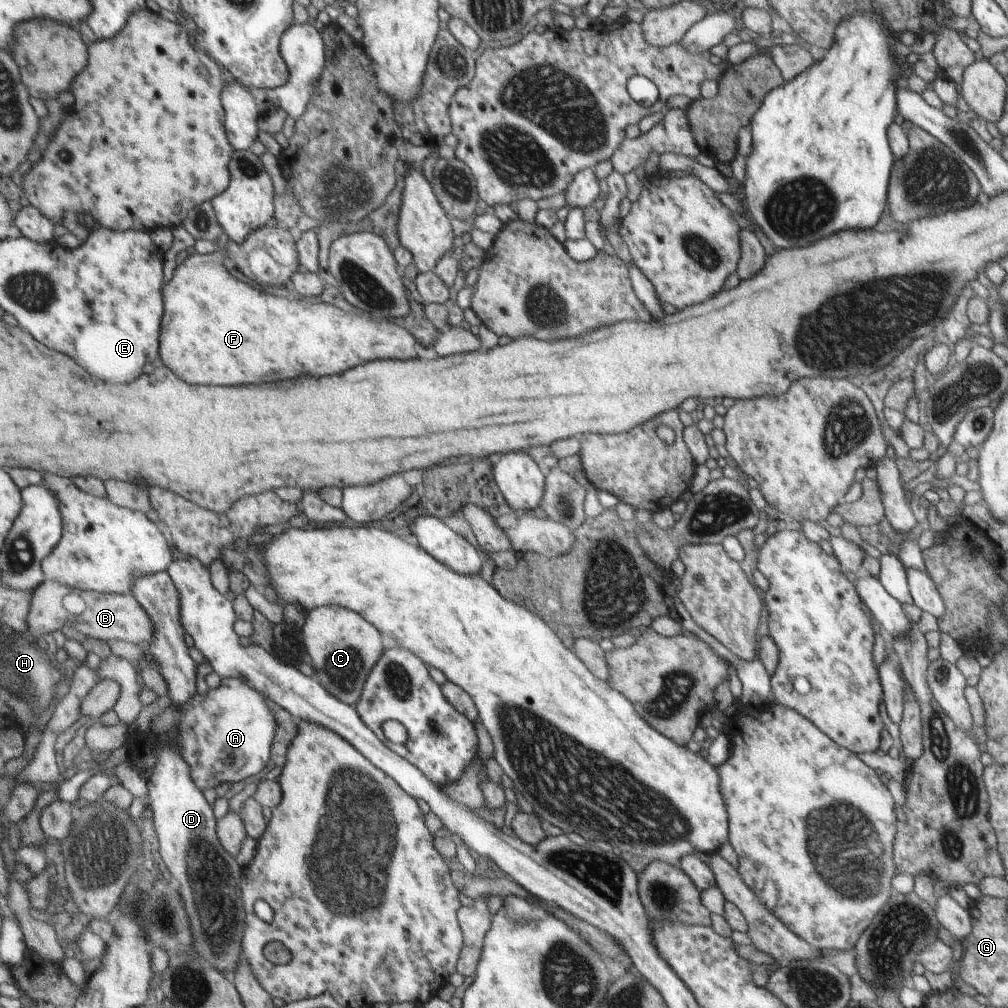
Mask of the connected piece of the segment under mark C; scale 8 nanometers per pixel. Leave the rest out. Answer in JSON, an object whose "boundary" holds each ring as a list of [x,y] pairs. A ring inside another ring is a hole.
{"boundary":[[[333,605],[319,607],[317,610],[307,613],[302,627],[302,635],[302,650],[306,652],[308,661],[311,662],[319,682],[339,701],[356,708],[368,672],[372,670],[382,654],[379,630],[367,622],[358,612]]]}

